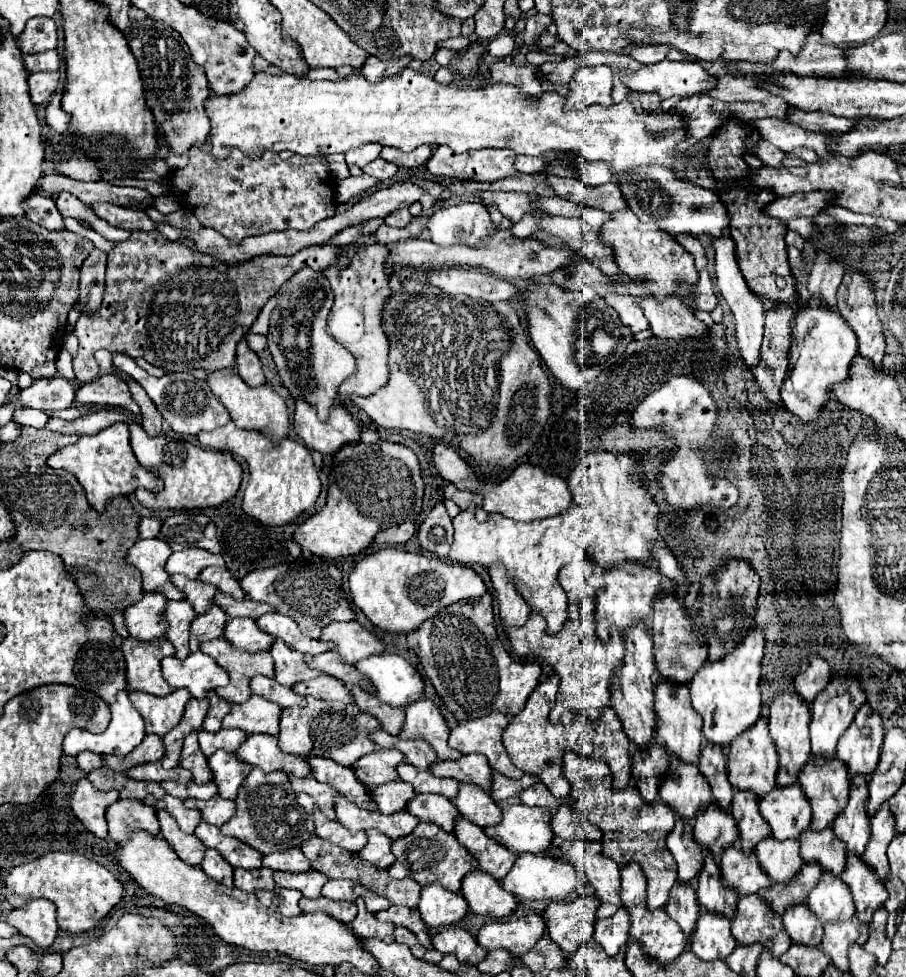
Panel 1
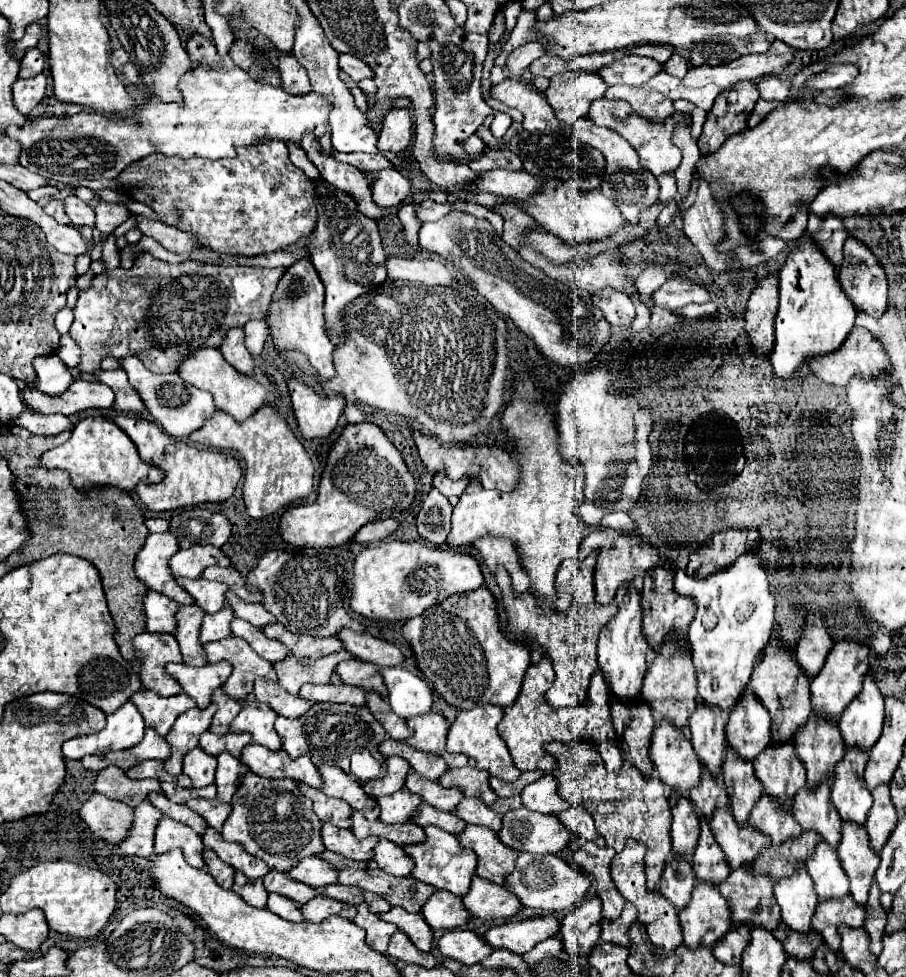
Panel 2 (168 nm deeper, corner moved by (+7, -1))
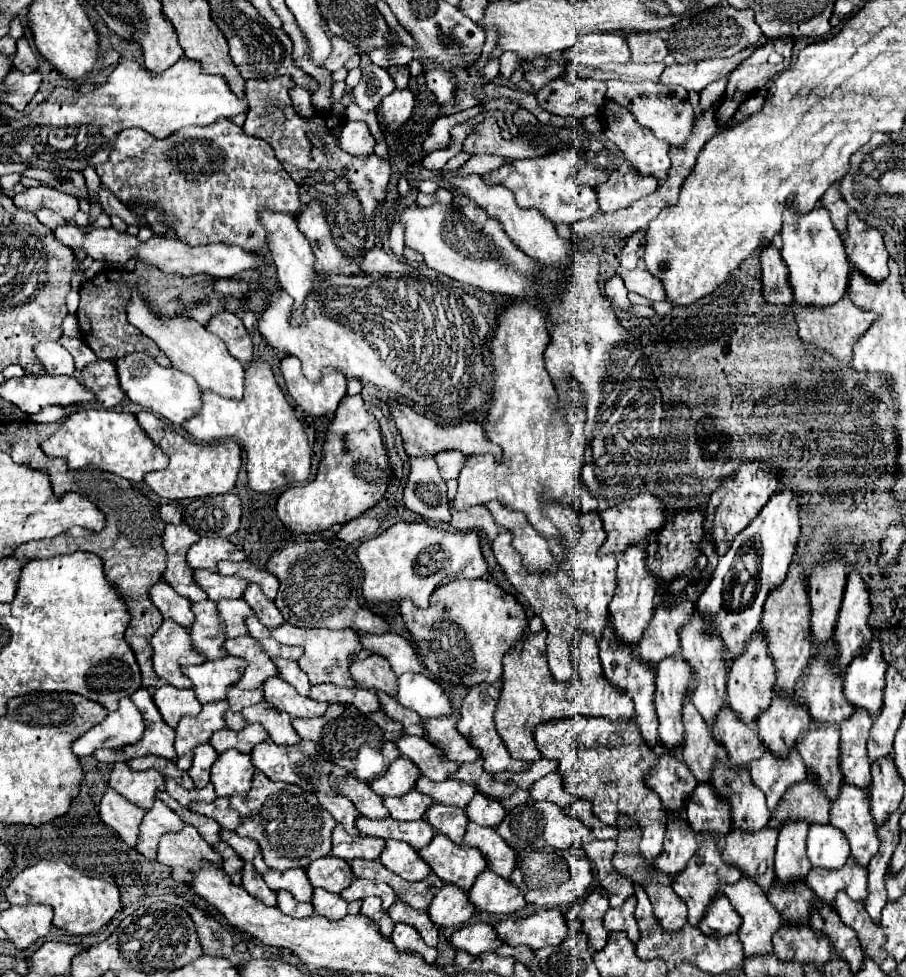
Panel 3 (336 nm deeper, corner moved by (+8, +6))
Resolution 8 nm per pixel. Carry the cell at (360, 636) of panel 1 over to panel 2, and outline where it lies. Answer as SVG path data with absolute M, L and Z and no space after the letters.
M343 627L343 631L337 633L337 637L343 641L345 651L349 651L355 659L361 661L369 661L385 667L385 665L401 665L405 659L395 645L373 637L371 633L355 633Z

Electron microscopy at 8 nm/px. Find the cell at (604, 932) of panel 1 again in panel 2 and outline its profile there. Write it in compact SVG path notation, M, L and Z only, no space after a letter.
M625 903L623 913L617 919L611 919L611 921L603 919L601 921L601 941L629 947L631 943L627 937L627 931L635 921L637 921L637 909L633 907L633 903Z

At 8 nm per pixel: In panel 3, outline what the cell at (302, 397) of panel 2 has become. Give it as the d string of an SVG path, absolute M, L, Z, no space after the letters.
M286 356L280 362L288 394L296 400L296 404L312 414L312 416L324 416L328 412L334 412L346 394L346 376L342 372L336 372L334 368L324 368L320 382L310 382L300 368L300 360L296 356Z

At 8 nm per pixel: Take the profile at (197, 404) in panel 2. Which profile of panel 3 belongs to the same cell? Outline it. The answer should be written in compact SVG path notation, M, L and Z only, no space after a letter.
M132 352L116 360L116 372L118 382L124 390L124 394L130 398L130 402L140 404L142 408L148 408L152 412L158 412L162 418L170 420L172 424L180 426L184 420L192 418L200 408L200 396L202 390L198 388L196 380L178 368L162 368L148 356L146 352Z

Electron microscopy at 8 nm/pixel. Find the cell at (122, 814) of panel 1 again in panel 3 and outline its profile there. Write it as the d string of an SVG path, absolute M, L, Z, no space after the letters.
M160 800L154 802L154 806L146 812L144 822L140 826L140 840L136 850L144 854L148 860L156 860L158 842L164 834L180 830L184 824L182 820Z

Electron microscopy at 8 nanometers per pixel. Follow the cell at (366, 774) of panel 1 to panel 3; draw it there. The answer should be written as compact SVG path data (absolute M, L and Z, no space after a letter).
M400 756L396 762L388 766L384 776L370 782L370 786L380 796L404 796L414 788L418 778L420 778L420 770L416 768L416 764Z

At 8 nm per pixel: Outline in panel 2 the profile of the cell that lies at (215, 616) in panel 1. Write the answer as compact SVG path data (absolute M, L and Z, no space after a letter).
M225 605L221 611L213 613L213 615L205 615L203 623L201 623L201 631L199 631L199 641L211 643L211 641L219 641L231 635L229 623L233 621L233 609L229 605Z

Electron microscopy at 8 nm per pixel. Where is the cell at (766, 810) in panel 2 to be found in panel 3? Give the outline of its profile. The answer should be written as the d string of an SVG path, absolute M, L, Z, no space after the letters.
M764 750L764 756L760 756L756 764L752 764L750 776L752 782L766 794L768 808L774 812L778 802L784 798L786 790L792 784L806 780L806 768L798 752L792 752L788 760L776 760L772 752Z

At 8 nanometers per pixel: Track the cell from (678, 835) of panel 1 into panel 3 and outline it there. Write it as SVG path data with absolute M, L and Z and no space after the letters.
M662 752L656 760L656 768L648 774L646 784L658 792L666 812L680 814L684 810L684 800L692 794L698 780L684 760L672 756L672 752Z

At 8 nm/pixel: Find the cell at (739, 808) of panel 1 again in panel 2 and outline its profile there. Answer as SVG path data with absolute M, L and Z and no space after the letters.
M729 747L721 771L727 795L731 799L731 813L737 823L743 825L749 819L749 811L753 811L757 799L761 799L761 783L757 783L753 765L739 759Z

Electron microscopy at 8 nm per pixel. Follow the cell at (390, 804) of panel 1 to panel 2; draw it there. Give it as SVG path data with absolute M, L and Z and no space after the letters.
M401 789L393 795L379 797L377 803L381 807L379 819L383 823L405 823L405 821L409 821L411 813L419 807L421 797L415 793L409 793L407 789Z

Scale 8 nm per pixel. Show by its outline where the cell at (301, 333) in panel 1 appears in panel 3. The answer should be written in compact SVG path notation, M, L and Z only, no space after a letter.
M260 210L258 212L260 224L264 224L266 232L268 232L268 248L270 254L274 258L276 264L276 272L278 272L278 282L280 288L286 290L292 298L294 298L294 314L292 314L292 322L294 324L302 324L302 310L304 310L304 300L312 288L312 280L314 280L314 254L312 248L308 244L308 240L304 238L304 234L298 230L296 226L296 218L282 214L282 212L272 212L272 210Z

